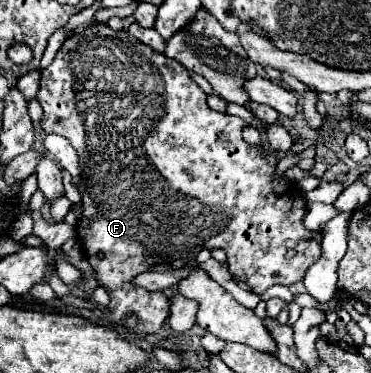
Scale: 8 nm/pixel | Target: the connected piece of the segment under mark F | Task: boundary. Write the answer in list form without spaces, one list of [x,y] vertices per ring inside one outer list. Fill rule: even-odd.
[[[90,27],[84,31],[82,37],[68,37],[66,45],[70,47],[70,39],[72,39],[72,49],[62,49],[56,53],[54,61],[42,71],[42,81],[40,81],[40,89],[38,89],[38,101],[44,109],[44,117],[40,121],[42,129],[46,133],[54,133],[54,135],[62,135],[70,141],[70,145],[76,149],[78,157],[80,157],[80,183],[78,189],[82,193],[82,217],[76,223],[76,239],[80,241],[82,251],[88,255],[88,263],[92,265],[92,269],[96,271],[96,279],[100,281],[100,285],[108,291],[110,295],[110,303],[108,303],[108,315],[110,315],[110,323],[112,325],[122,325],[122,319],[126,315],[136,315],[138,317],[138,325],[134,329],[126,331],[130,335],[138,335],[138,337],[146,337],[152,333],[158,333],[164,325],[164,321],[168,319],[168,307],[170,307],[170,299],[160,291],[160,293],[152,293],[148,289],[136,287],[132,281],[136,275],[150,271],[154,265],[158,263],[170,263],[176,259],[194,259],[202,249],[214,249],[214,247],[222,247],[228,253],[228,261],[230,261],[230,273],[246,283],[250,287],[250,291],[254,293],[264,293],[268,287],[272,285],[294,285],[298,281],[304,279],[306,269],[320,257],[322,253],[322,231],[308,231],[304,227],[304,215],[306,215],[306,199],[304,193],[288,179],[276,179],[274,171],[278,165],[276,155],[266,153],[264,147],[260,145],[248,145],[242,139],[242,129],[248,125],[244,119],[240,117],[232,117],[232,115],[224,115],[218,111],[212,111],[206,103],[206,93],[192,81],[192,77],[188,75],[188,71],[174,63],[174,59],[166,59],[166,55],[154,53],[148,45],[140,43],[138,39],[134,39],[134,35],[130,35],[128,31],[112,31],[112,29],[104,29],[98,31],[98,27]],[[98,251],[104,251],[104,259],[98,259]],[[288,251],[294,251],[294,257],[286,257]]]

